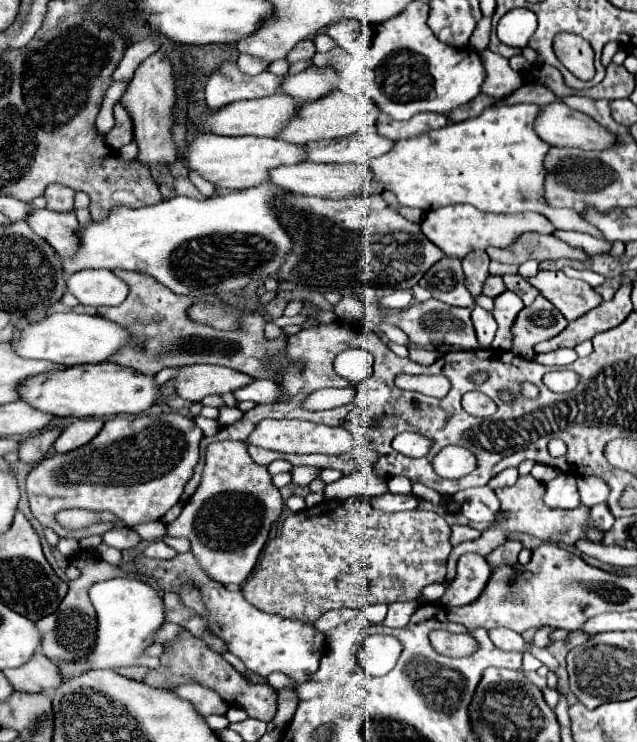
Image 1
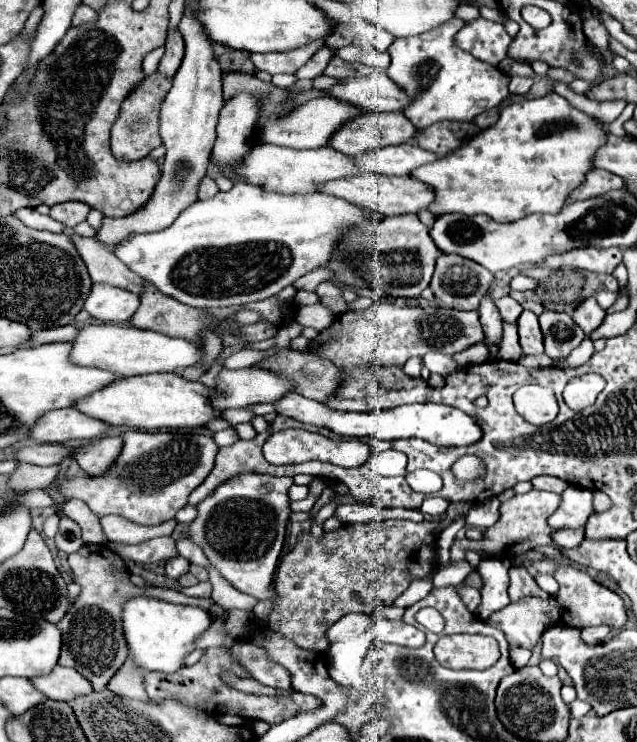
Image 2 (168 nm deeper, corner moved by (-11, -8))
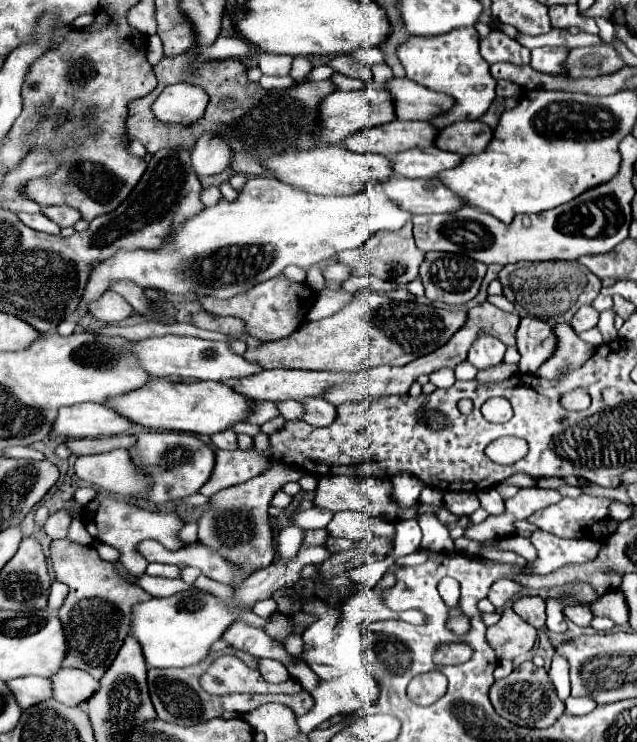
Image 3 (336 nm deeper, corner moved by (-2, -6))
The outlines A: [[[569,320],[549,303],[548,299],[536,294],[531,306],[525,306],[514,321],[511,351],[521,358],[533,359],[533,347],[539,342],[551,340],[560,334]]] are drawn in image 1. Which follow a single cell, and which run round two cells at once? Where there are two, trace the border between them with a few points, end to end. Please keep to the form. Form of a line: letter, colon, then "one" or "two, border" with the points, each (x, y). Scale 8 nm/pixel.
A: one

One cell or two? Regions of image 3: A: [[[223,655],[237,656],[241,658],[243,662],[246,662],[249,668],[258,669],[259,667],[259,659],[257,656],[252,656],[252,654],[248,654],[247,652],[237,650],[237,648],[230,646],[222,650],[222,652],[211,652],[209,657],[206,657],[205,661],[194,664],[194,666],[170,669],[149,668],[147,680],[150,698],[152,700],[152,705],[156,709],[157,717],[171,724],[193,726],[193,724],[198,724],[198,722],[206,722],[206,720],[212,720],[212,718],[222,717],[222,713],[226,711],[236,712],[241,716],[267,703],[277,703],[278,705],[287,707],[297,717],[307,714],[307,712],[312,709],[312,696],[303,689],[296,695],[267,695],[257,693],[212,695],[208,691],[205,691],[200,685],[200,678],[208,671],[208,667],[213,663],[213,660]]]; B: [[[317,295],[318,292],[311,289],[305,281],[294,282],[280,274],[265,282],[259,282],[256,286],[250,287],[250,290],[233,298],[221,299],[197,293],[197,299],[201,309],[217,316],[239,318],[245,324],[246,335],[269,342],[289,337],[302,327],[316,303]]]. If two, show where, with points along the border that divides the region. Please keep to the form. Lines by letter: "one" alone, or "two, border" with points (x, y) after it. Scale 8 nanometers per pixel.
A: one
B: one

